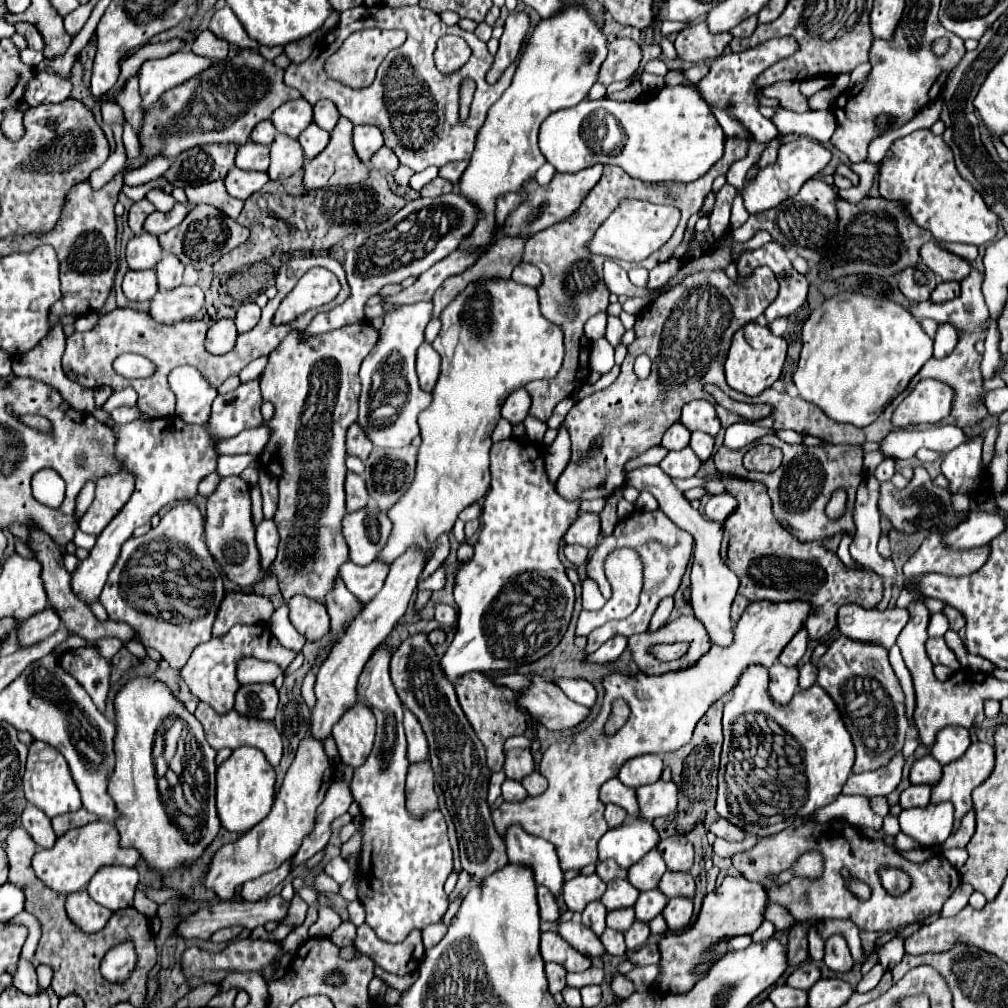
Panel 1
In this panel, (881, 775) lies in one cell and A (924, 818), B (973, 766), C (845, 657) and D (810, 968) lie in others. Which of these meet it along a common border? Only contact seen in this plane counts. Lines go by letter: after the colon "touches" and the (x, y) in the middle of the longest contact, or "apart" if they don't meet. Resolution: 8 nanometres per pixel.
A: apart
B: apart
C: touches (877, 768)
D: apart

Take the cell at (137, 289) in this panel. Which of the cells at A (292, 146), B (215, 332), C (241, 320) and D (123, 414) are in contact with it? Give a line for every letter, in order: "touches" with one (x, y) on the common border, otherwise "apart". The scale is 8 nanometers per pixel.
A: apart
B: apart
C: apart
D: apart

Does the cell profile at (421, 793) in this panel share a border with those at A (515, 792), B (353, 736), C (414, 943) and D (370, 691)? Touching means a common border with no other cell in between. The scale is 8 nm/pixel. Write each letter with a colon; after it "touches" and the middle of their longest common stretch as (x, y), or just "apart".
A: apart
B: apart
C: apart
D: touches (405, 798)

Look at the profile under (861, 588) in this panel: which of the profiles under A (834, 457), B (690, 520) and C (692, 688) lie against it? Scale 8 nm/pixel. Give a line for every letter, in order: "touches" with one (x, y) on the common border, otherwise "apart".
A: touches (778, 518)
B: touches (737, 577)
C: touches (780, 601)

